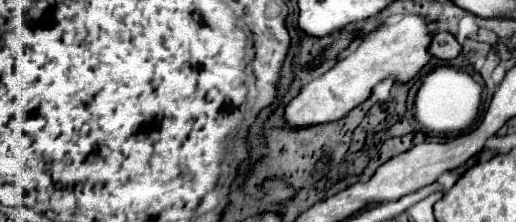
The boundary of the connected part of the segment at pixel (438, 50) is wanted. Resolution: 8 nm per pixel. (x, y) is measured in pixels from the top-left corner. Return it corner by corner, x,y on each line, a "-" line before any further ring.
437,33
429,45
429,53
435,59
441,61
449,61
453,57
457,57
461,51
461,45
455,41
455,37
451,33

